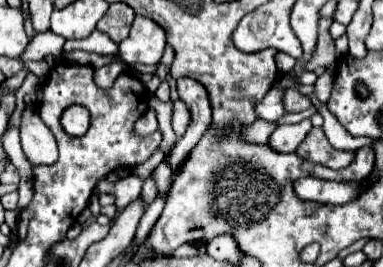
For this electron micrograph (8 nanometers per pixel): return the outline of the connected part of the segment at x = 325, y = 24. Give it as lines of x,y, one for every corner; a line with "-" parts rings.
321,18
319,20
319,42
317,42
317,52
313,56
313,60
307,64
307,70
315,70
318,67
328,68
329,64
334,64
335,44
331,34
329,34
329,26
333,24
331,18

